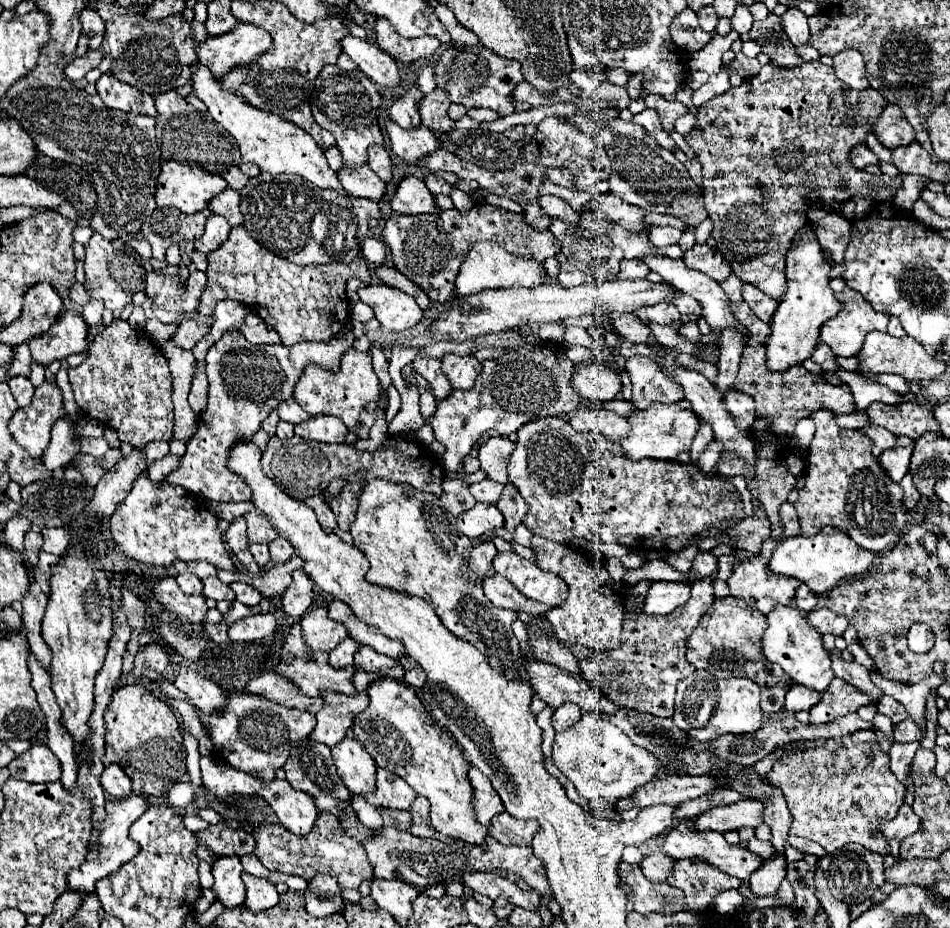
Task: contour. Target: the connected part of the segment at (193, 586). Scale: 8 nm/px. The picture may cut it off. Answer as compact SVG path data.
M185 572L185 574L177 574L175 580L177 580L179 588L181 588L185 594L195 594L195 596L201 594L201 580L199 580L197 576Z

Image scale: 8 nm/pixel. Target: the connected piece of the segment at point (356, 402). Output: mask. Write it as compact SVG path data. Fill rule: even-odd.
M351 348L341 356L339 370L325 370L323 366L305 366L295 390L293 398L303 406L303 410L311 416L329 414L341 418L349 430L357 434L357 438L369 438L369 430L375 424L375 416L367 412L369 402L383 400L383 388L379 378L371 368L371 356L367 352L357 352Z

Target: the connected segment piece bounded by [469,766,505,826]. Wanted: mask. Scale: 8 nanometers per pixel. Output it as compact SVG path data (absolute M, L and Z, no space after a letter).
M475 766L469 768L469 778L471 778L471 784L475 786L475 806L477 806L477 820L485 826L491 824L491 818L495 814L501 814L505 808L503 808L503 802L499 798L499 794L493 790L493 784L489 782L489 778L477 770Z

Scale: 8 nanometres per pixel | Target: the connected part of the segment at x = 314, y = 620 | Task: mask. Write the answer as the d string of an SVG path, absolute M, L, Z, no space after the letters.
M313 608L305 612L301 618L301 628L305 642L313 650L321 650L321 652L331 652L333 648L337 648L337 644L349 638L347 628L341 622L329 620L325 608Z

